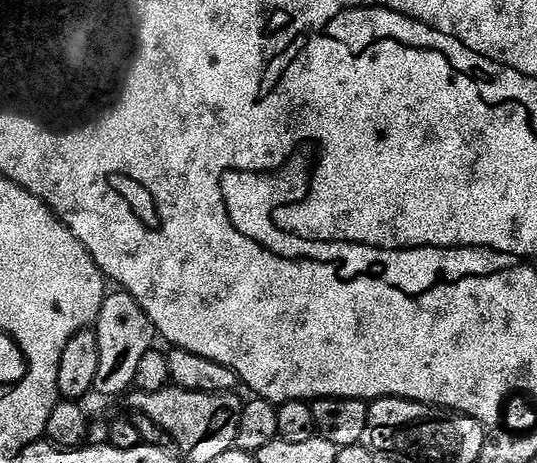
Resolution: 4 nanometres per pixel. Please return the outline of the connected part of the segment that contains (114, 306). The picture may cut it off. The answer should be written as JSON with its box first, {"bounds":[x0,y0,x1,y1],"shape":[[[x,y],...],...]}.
{"bounds":[93,290,155,397],"shape":[[[113,290],[106,295],[99,310],[95,331],[99,342],[99,370],[95,374],[93,392],[101,396],[124,397],[133,388],[135,369],[139,367],[143,354],[154,351],[155,329],[151,318],[147,318],[130,292]]]}

